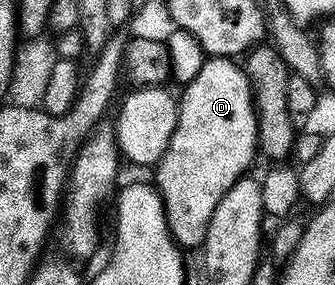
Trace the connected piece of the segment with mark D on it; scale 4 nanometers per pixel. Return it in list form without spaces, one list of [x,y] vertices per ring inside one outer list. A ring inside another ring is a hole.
[[[208,57],[194,79],[183,86],[184,94],[179,94],[177,126],[169,147],[154,166],[155,188],[159,189],[164,201],[164,214],[168,220],[168,230],[176,244],[185,250],[203,246],[204,236],[211,215],[228,189],[249,172],[252,160],[258,157],[260,122],[256,120],[256,106],[252,96],[252,84],[243,68],[231,57]]]

